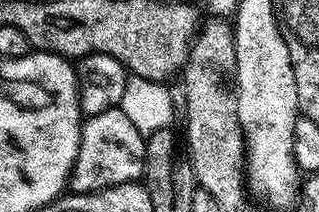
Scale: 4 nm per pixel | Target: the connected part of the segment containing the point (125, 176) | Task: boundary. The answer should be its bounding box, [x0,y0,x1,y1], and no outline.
[67,108,145,194]

